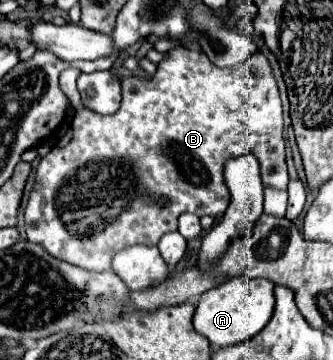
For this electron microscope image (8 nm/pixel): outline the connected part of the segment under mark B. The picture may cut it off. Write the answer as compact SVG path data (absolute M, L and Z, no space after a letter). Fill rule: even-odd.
M176 47L170 51L168 59L158 65L158 71L150 81L140 81L136 77L120 79L122 105L110 117L100 117L98 113L81 109L76 83L80 73L70 67L60 74L60 88L77 107L76 117L66 135L46 157L42 157L36 169L36 185L24 211L28 241L40 243L56 259L88 271L106 271L110 269L114 253L120 249L136 243L156 245L164 233L176 231L176 221L186 211L198 217L218 217L226 211L230 201L230 193L222 181L224 163L246 151L258 155L264 185L286 189L288 169L282 135L282 101L268 59L262 53L256 53L256 57L240 69L220 69L212 65L203 52Z

